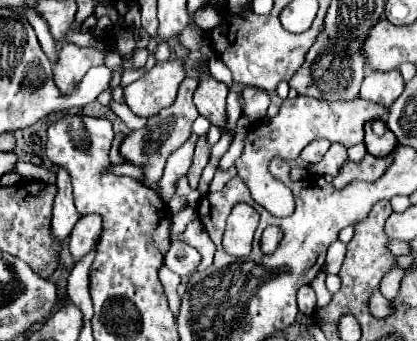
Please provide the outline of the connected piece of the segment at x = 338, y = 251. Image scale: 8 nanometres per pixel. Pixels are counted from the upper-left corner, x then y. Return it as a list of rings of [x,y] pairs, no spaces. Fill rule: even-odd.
[[[334,242],[334,244],[328,248],[324,272],[328,272],[328,274],[338,274],[340,266],[342,266],[342,260],[344,260],[344,254],[346,254],[346,244],[344,244],[344,242]]]

